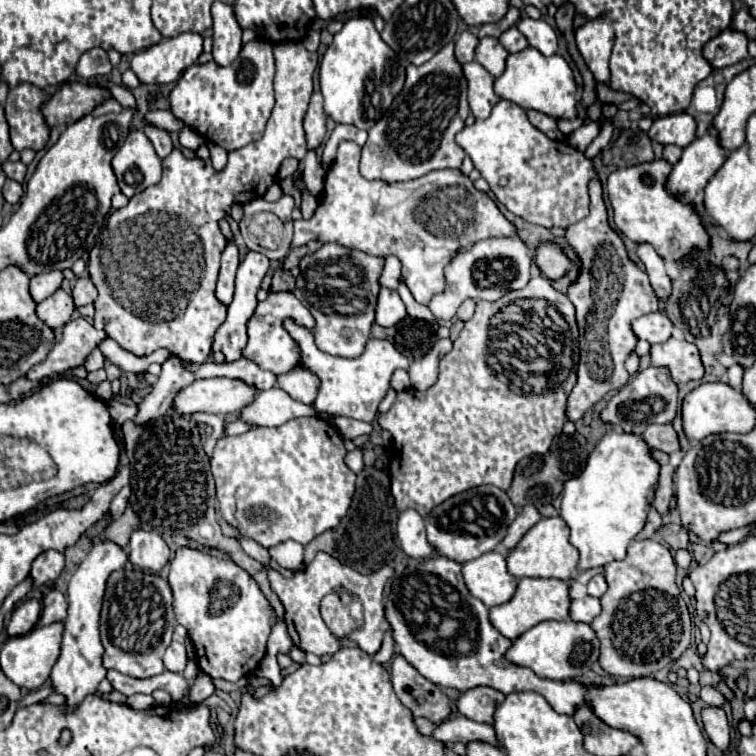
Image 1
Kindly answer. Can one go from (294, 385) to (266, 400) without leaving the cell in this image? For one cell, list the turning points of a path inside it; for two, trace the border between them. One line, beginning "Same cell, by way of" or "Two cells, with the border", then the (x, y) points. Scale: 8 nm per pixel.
Two cells, with the border (277, 385), (280, 388), (282, 388), (282, 390), (285, 390), (292, 398), (294, 398), (294, 400), (299, 400), (300, 402), (306, 404), (314, 403)

